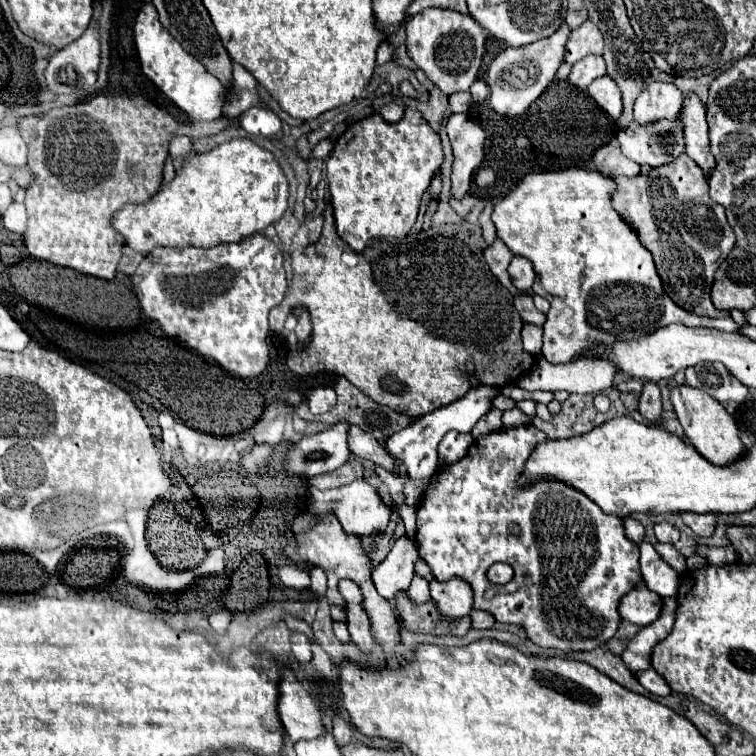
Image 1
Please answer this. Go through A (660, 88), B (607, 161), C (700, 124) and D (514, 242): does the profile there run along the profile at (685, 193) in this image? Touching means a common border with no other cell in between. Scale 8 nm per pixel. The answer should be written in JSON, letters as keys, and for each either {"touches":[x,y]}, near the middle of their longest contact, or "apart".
{"A":"apart","B":{"touches":[627,176]},"C":{"touches":[696,164]},"D":{"touches":[654,262]}}

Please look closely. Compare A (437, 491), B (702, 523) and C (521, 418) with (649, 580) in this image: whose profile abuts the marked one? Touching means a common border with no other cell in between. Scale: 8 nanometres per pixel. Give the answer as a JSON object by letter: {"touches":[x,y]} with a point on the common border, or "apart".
{"A":{"touches":[639,564]},"B":"apart","C":"apart"}

